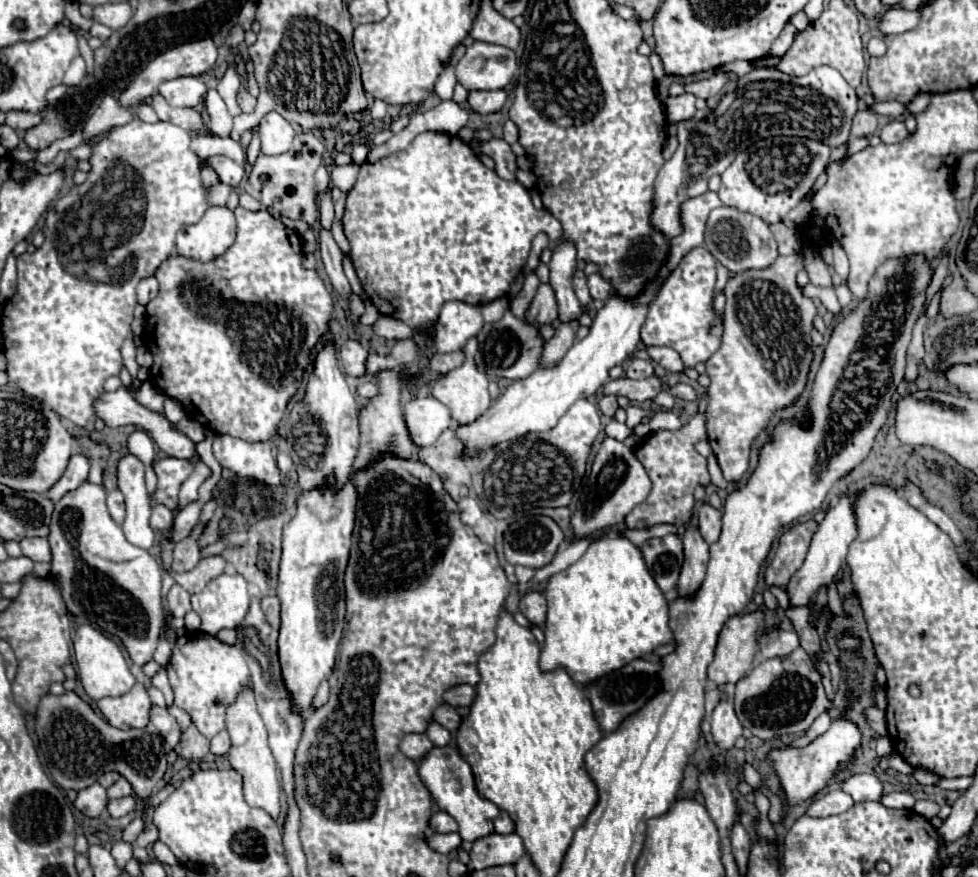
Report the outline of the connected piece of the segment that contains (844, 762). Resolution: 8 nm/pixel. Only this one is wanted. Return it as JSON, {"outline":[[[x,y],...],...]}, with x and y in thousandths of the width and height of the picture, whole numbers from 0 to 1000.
{"outline":[[[857,819],[849,826],[849,832],[840,839],[836,839],[832,846],[828,846],[824,853],[806,853],[806,855],[791,855],[787,857],[787,867],[793,873],[793,880],[798,885],[800,899],[804,903],[804,910],[808,917],[816,917],[826,912],[830,905],[840,901],[847,889],[851,887],[851,880],[859,873],[867,873],[871,857],[879,848],[879,832],[875,826],[867,819]]]}

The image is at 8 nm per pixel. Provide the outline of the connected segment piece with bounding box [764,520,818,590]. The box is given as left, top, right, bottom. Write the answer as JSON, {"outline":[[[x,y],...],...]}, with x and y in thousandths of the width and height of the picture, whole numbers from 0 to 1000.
{"outline":[[[824,593],[824,595],[810,597],[798,611],[791,636],[789,636],[787,645],[781,648],[781,661],[785,668],[796,668],[800,673],[806,670],[808,659],[814,655],[814,650],[822,641],[826,620],[834,604],[836,604],[836,597],[832,593]]]}

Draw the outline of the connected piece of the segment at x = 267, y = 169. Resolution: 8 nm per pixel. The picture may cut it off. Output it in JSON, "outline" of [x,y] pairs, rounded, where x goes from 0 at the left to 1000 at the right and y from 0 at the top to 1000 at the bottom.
{"outline":[[[307,151],[303,153],[301,164],[292,176],[286,178],[266,176],[258,196],[254,198],[254,203],[249,203],[247,214],[270,235],[280,235],[290,249],[311,251],[315,255],[321,255],[327,249],[321,196],[329,187],[329,178],[331,178],[331,164],[319,151],[315,153]]]}

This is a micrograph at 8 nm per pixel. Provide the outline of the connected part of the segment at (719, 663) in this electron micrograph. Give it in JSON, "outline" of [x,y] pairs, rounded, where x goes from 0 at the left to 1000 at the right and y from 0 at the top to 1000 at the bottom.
{"outline":[[[777,696],[763,702],[748,702],[742,707],[734,725],[730,753],[724,759],[724,775],[740,782],[753,780],[757,773],[763,771],[775,741],[773,718],[779,707],[781,700]]]}

